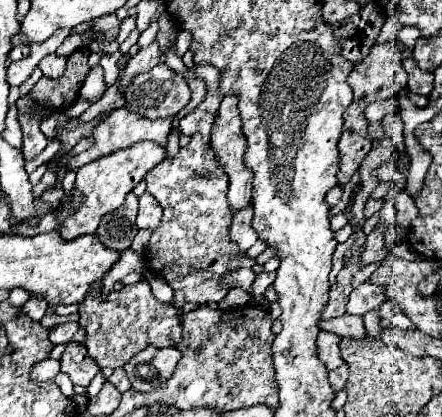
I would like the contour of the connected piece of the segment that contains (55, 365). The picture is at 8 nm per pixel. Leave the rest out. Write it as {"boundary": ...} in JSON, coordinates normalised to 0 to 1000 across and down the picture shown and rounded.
{"boundary":[[[104,861],[72,880],[68,904],[81,914],[109,914],[109,909],[122,909],[131,894],[136,894],[136,871],[122,861]]]}

